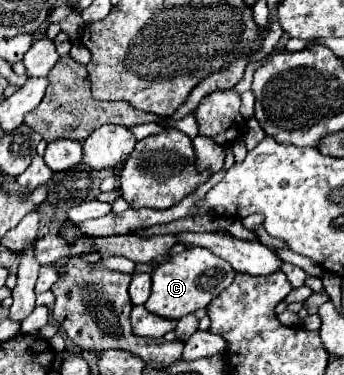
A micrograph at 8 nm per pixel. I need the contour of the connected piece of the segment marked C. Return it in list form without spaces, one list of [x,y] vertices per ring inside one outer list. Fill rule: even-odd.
[[[189,248],[175,254],[169,262],[159,264],[153,274],[153,292],[145,302],[151,314],[167,320],[177,320],[199,308],[205,308],[213,298],[217,298],[235,278],[235,270],[223,258],[213,256],[207,248]]]

